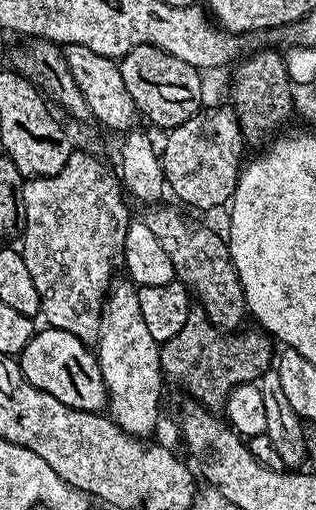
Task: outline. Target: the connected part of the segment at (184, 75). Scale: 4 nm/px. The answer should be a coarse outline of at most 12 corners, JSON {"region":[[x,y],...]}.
{"region":[[161,48],[118,59],[135,109],[163,132],[200,110],[204,75]]}

